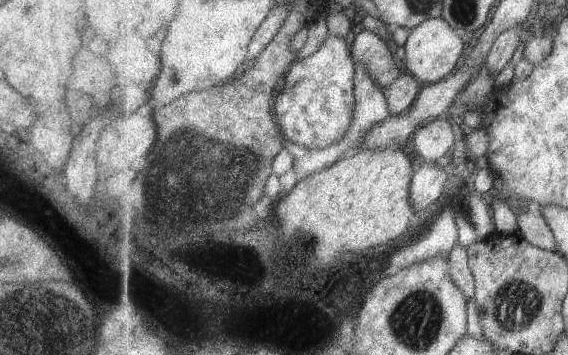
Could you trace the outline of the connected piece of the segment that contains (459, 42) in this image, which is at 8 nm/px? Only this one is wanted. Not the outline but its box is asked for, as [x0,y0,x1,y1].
[403,17,467,86]

